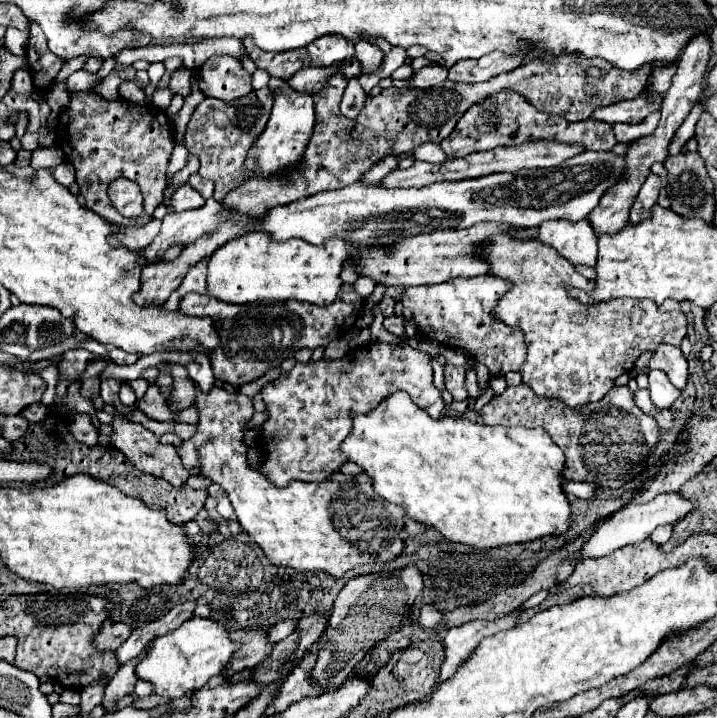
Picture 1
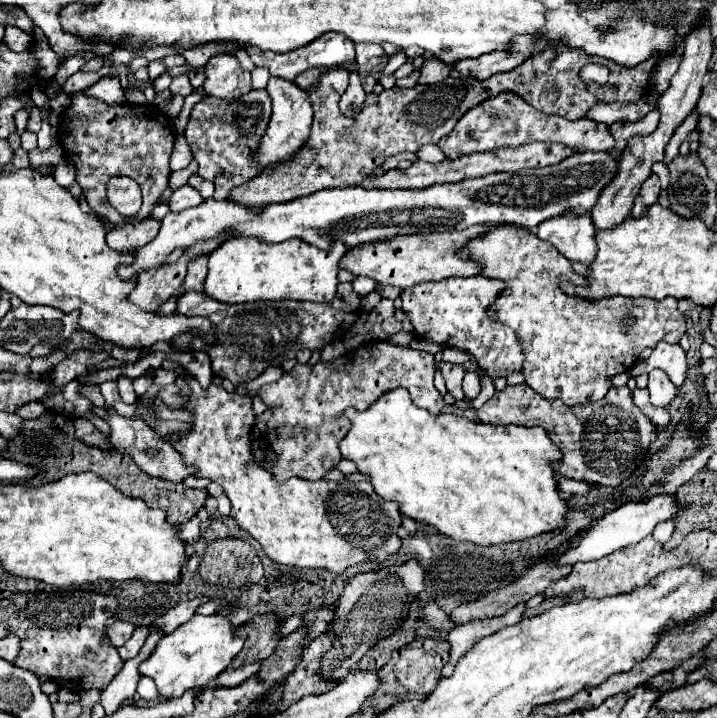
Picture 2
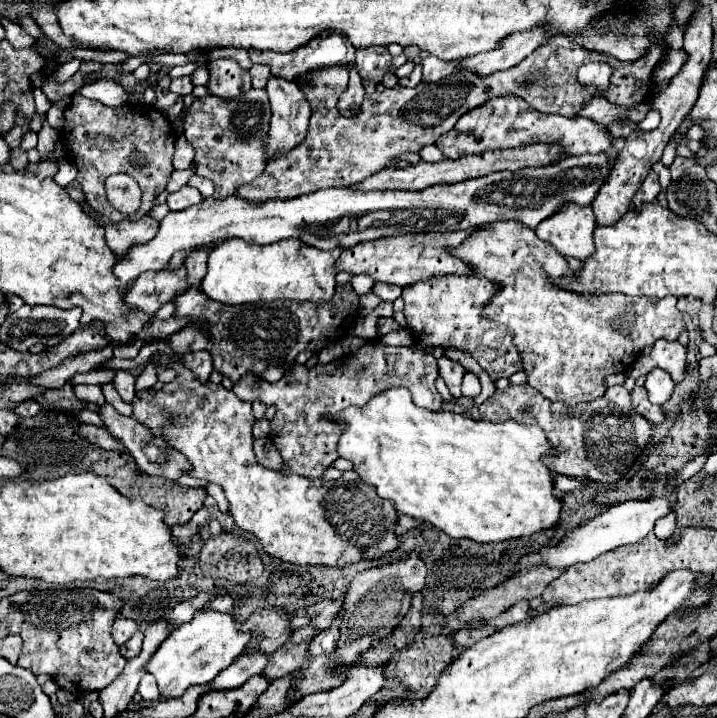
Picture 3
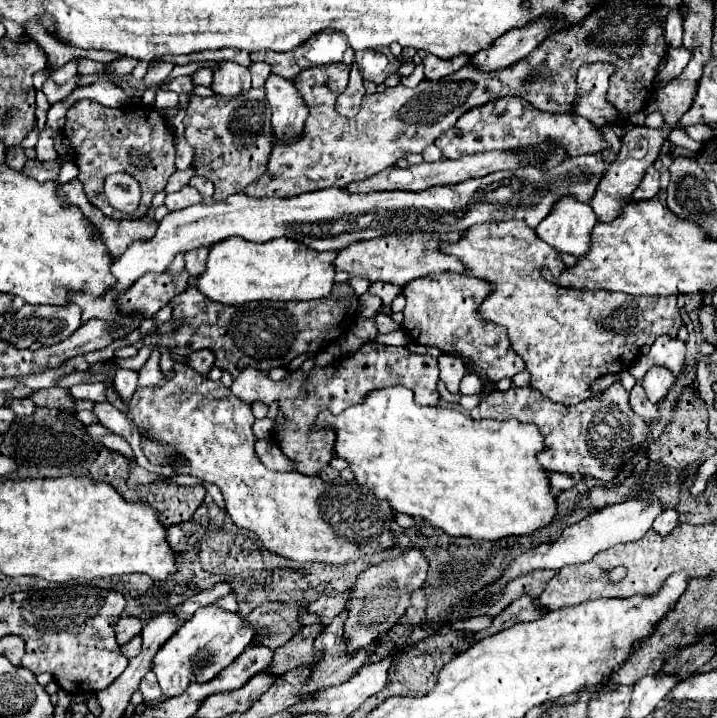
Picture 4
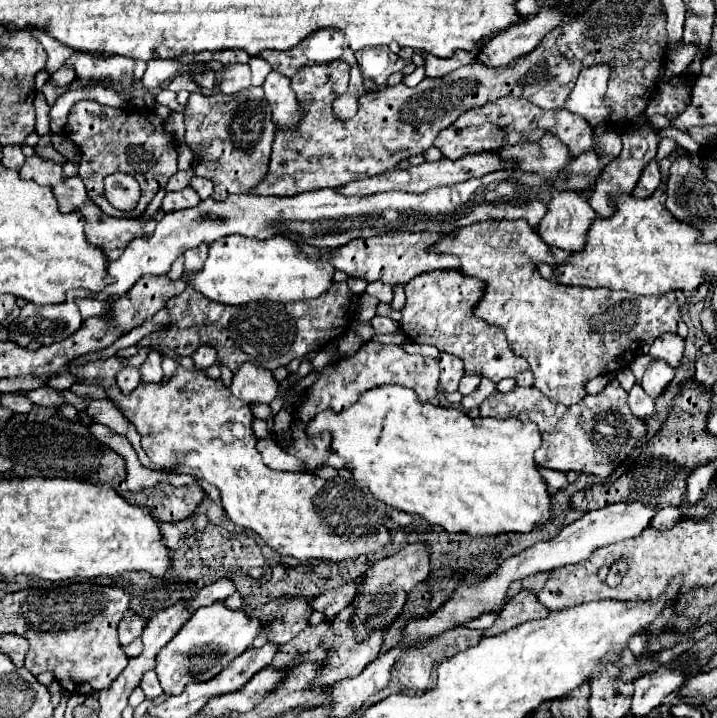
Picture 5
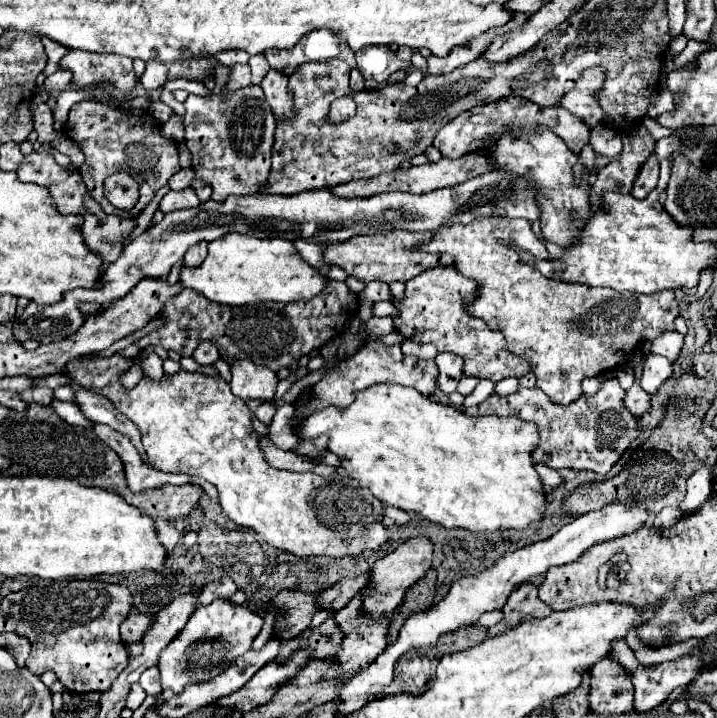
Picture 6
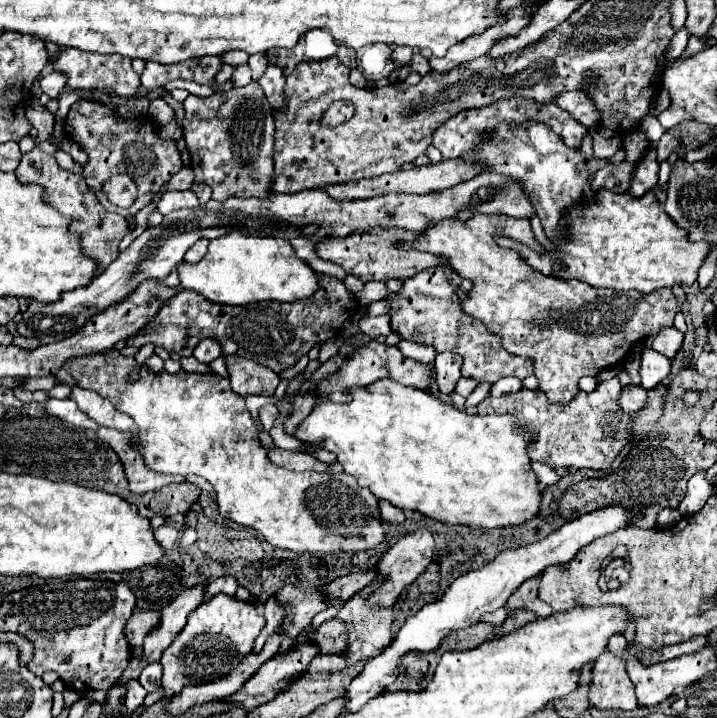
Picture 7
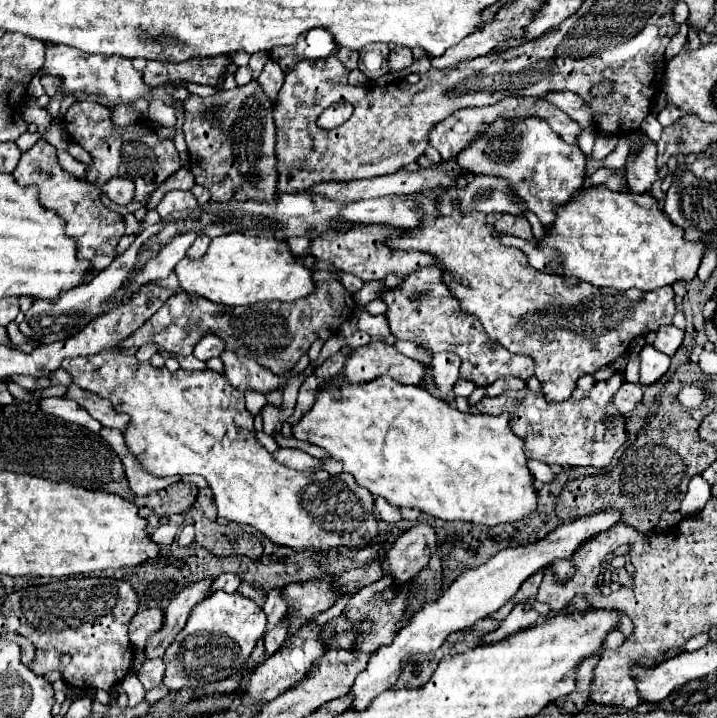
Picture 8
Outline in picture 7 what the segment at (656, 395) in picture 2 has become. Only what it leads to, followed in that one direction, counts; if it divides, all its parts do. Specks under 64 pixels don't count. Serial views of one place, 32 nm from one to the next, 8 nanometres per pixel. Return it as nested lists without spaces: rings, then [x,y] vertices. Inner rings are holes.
[[[650,348],[642,352],[642,364],[640,364],[640,386],[644,390],[654,390],[662,380],[670,374],[670,360],[666,356],[660,356],[652,352]]]

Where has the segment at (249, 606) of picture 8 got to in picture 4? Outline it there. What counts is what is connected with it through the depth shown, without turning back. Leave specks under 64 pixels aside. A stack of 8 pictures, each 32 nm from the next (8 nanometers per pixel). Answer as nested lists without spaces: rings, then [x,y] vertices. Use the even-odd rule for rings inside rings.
[[[216,606],[198,608],[194,616],[184,622],[178,632],[152,658],[152,672],[158,678],[162,694],[166,698],[180,696],[194,682],[210,682],[228,664],[232,664],[244,648],[252,642],[254,628],[244,628],[244,618],[234,612],[224,612]]]

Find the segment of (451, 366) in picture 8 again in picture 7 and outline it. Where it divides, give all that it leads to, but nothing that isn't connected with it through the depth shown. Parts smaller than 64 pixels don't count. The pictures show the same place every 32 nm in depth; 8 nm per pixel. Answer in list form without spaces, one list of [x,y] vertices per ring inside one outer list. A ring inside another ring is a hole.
[[[454,352],[436,354],[434,370],[436,370],[436,384],[438,384],[440,392],[444,392],[444,394],[452,394],[454,392],[456,382],[462,376],[460,368],[462,368],[462,360]]]

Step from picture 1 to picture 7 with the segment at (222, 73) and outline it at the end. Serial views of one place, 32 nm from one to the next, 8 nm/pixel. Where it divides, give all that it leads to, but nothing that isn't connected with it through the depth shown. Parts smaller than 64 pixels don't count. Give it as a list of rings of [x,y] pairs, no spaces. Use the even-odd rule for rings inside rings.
[[[244,64],[244,66],[236,66],[234,68],[234,74],[232,74],[232,84],[234,88],[240,88],[240,86],[246,86],[250,84],[250,66]]]

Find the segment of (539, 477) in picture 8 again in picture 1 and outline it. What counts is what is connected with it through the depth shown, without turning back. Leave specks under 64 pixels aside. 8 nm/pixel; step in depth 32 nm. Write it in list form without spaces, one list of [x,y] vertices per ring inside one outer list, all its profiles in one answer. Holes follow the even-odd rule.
[[[564,482],[564,490],[568,500],[572,501],[574,498],[592,498],[596,486],[586,482]]]

